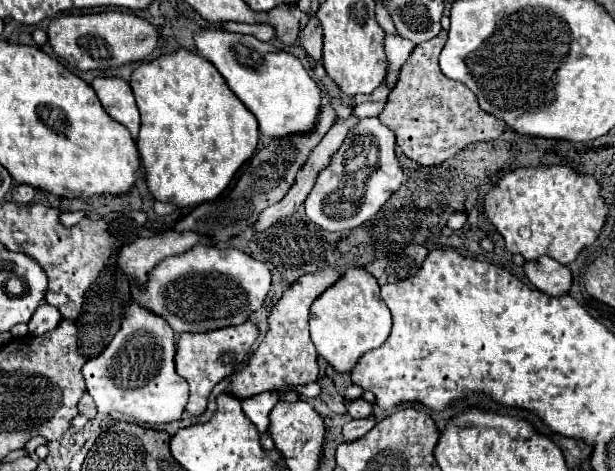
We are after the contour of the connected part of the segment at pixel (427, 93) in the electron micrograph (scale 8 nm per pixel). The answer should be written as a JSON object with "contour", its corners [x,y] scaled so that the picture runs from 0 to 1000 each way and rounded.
{"contour":[[[715,66],[706,83],[676,96],[663,134],[650,146],[650,168],[634,193],[624,236],[615,253],[644,282],[647,312],[657,329],[683,350],[715,350],[719,342],[745,329],[758,308],[777,299],[800,299],[823,278],[820,257],[787,240],[777,227],[771,197],[728,163],[712,142],[712,117],[725,91],[725,66]]]}

